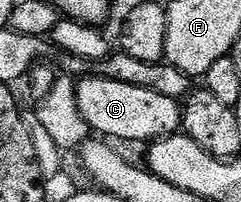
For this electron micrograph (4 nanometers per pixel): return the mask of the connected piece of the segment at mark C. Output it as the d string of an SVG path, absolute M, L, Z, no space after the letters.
M91 75L80 78L75 85L77 93L77 109L81 109L81 117L85 117L88 128L96 136L108 140L124 139L127 143L150 144L157 139L166 139L176 134L183 126L183 109L180 100L165 97L152 89L139 85L126 84L125 81L103 79Z

